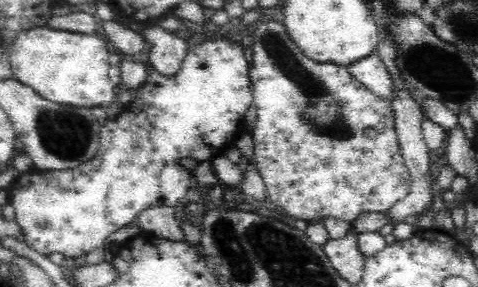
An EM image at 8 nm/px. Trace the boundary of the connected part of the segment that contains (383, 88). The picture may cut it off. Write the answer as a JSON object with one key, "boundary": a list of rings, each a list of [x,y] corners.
{"boundary":[[[376,53],[350,64],[347,70],[356,80],[370,88],[374,95],[386,97],[391,104],[391,96],[395,93],[395,84],[386,65]]]}

